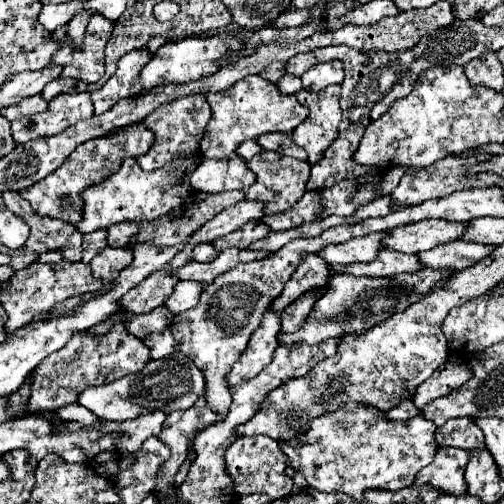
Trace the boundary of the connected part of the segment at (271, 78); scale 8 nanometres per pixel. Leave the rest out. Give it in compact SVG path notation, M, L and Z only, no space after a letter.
M273 62L271 66L267 66L267 68L261 72L261 78L267 80L267 82L271 82L271 84L275 84L275 82L287 72L285 66L287 66L287 62Z

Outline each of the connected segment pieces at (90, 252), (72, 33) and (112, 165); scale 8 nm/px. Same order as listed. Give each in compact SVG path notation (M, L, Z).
M97 230L97 232L91 232L91 234L83 236L83 262L85 264L91 262L91 258L107 246L105 238L107 238L105 230Z
M83 10L83 14L75 14L73 20L69 22L67 34L75 43L81 44L83 42L91 16L93 16L91 10Z
M137 124L121 128L119 132L113 132L113 134L105 134L97 140L83 142L81 146L77 146L77 150L73 150L73 154L69 154L69 158L53 174L45 176L41 182L33 184L31 188L19 190L19 194L33 206L37 214L75 224L81 220L81 196L79 196L81 188L101 182L103 178L107 178L121 166L123 158L129 158L129 156L135 158L139 154L145 154L151 148L151 144L153 144L153 132Z

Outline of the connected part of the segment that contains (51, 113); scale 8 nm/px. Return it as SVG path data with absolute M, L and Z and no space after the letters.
M89 92L59 94L53 100L49 100L45 112L11 122L11 134L17 144L25 144L27 140L59 134L67 126L73 126L75 122L91 116L93 116L93 102Z

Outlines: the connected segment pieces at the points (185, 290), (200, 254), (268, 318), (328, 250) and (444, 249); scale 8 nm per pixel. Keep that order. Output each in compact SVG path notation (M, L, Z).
M177 282L173 288L173 294L167 298L165 306L173 314L181 314L181 312L197 306L201 292L203 292L203 286L199 282Z
M197 244L193 248L193 260L197 260L197 262L211 262L217 258L217 254L219 252L211 244Z
M267 310L261 326L251 334L247 348L233 364L233 370L229 372L229 386L235 386L239 382L257 376L273 360L279 330L281 330L281 314Z
M373 232L363 238L351 238L343 244L331 244L317 252L329 264L353 264L353 262L373 262L377 254L383 250L381 240L385 232Z
M457 240L457 242L445 242L445 246L435 246L433 250L425 250L425 254L417 254L417 258L421 260L421 266L463 270L489 256L489 252L493 250L495 246Z

